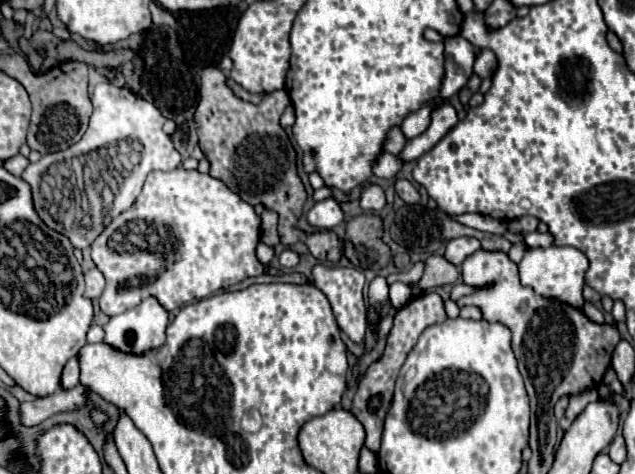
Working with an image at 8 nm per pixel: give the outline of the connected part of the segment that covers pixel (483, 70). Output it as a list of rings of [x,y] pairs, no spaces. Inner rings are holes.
[[[489,49],[480,50],[473,66],[474,73],[484,79],[493,75],[496,68],[497,59],[495,54]]]

